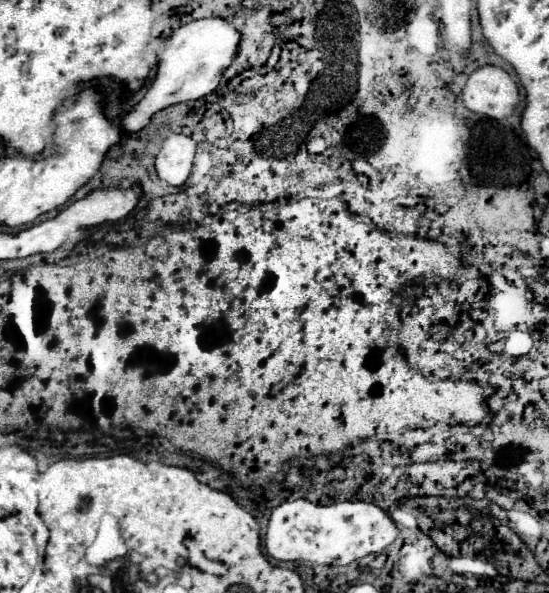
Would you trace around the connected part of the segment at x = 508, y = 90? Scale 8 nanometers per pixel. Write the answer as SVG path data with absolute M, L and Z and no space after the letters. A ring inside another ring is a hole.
M484 65L470 73L462 89L462 101L474 113L504 119L518 105L518 87L502 67Z

